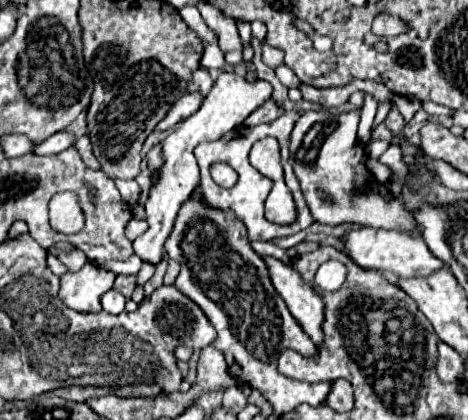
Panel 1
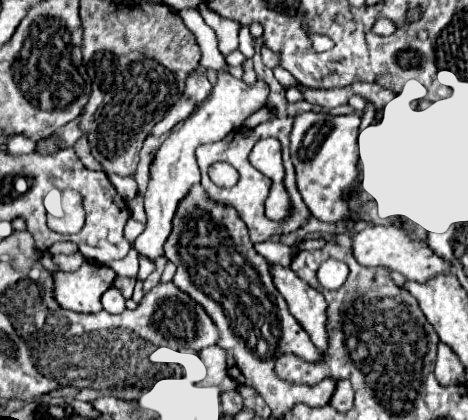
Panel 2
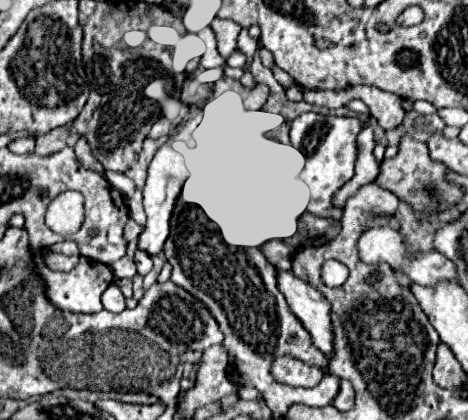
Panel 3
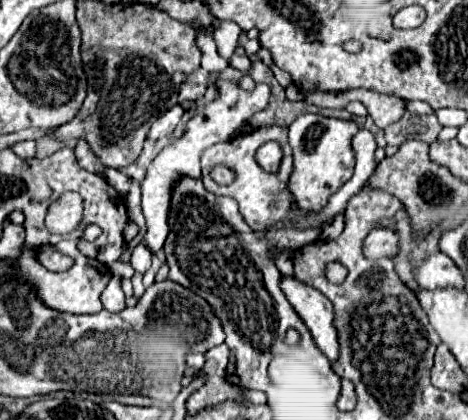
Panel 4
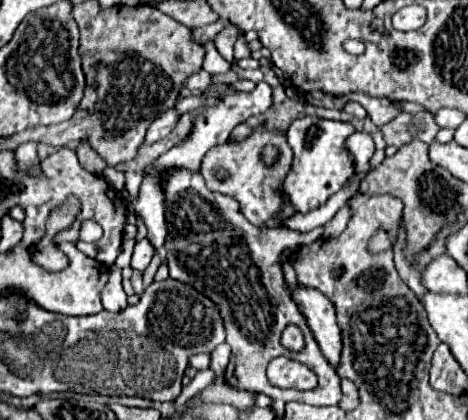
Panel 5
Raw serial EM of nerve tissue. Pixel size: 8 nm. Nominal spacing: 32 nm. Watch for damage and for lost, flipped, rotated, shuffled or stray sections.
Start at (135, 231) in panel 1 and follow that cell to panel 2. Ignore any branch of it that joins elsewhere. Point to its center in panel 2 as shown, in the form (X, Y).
(132, 230)

